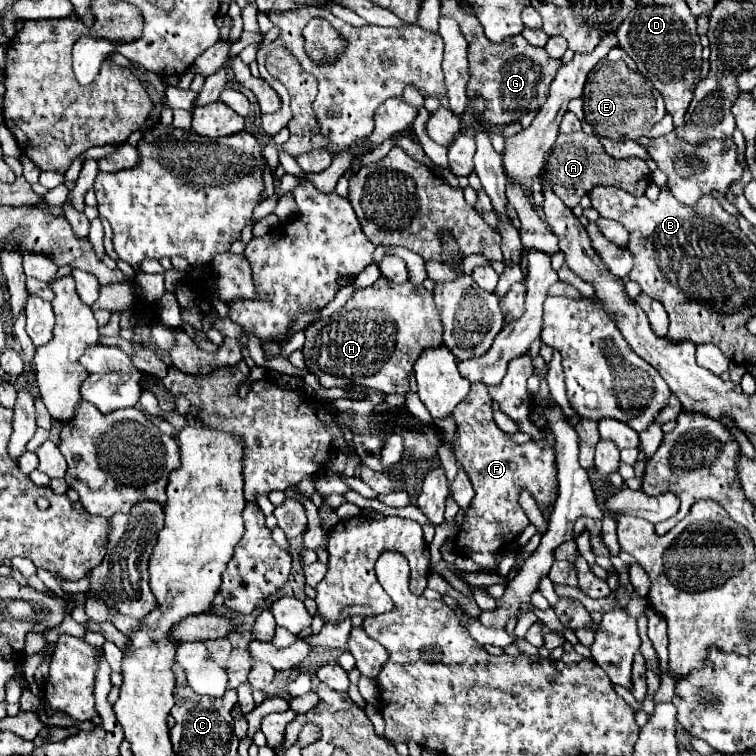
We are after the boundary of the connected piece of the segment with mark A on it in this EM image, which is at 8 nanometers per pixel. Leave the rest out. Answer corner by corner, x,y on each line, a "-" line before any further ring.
576,131
568,135
558,135
554,147
546,155
546,163
542,167
542,179
546,179
552,187
552,191
564,201
566,207
576,207
580,203
580,197
590,191
594,185
612,185
628,191
634,197
642,197
646,187
652,183
652,173
646,165
646,161
638,157
628,159
614,159
610,157
598,137
592,131

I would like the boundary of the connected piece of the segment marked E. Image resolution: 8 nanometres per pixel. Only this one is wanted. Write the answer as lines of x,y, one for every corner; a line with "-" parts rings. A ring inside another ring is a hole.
612,49
604,63
590,71
584,89
584,121
590,129
612,141
638,141
666,115
662,95
654,85
630,65
630,57
622,49

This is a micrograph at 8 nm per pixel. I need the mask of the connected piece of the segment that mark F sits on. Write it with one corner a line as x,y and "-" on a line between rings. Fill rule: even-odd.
472,383
470,393
456,407
454,417
458,425
456,459
466,469
476,491
460,525
456,547
482,569
496,569
494,553
514,543
528,525
528,517
518,505
518,491
530,491
541,511
548,503
556,501
556,457
546,441
514,443
496,427
492,419
492,399
484,383

